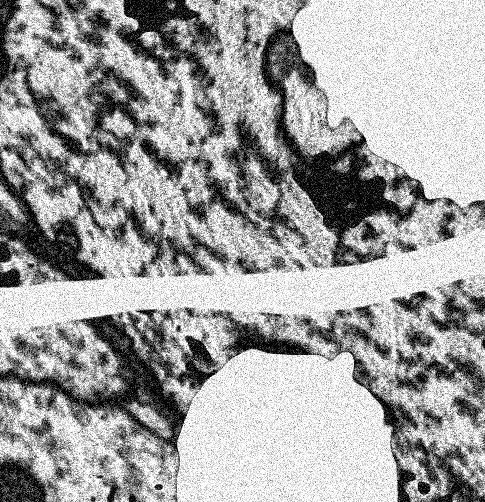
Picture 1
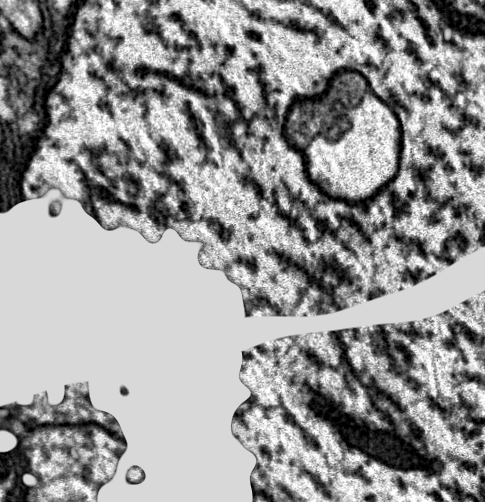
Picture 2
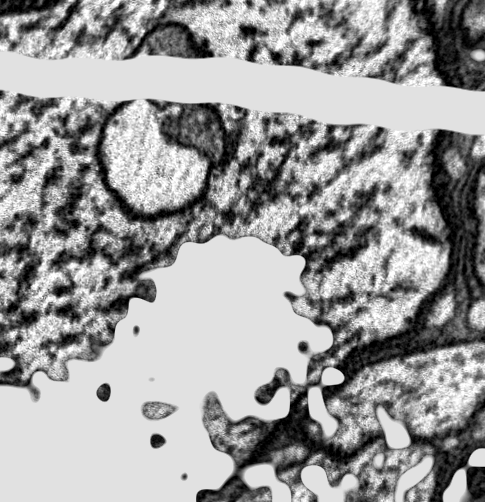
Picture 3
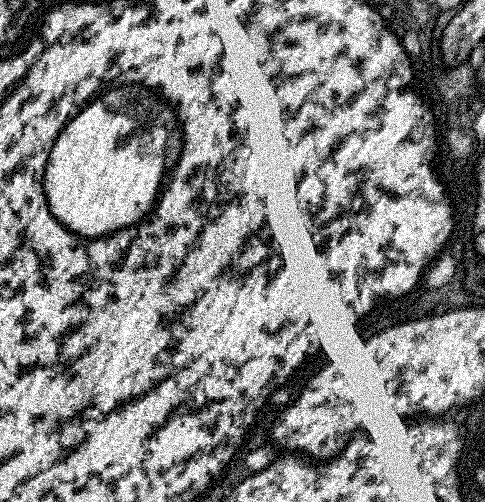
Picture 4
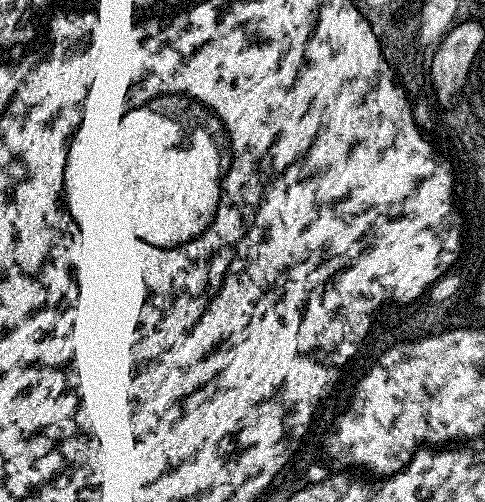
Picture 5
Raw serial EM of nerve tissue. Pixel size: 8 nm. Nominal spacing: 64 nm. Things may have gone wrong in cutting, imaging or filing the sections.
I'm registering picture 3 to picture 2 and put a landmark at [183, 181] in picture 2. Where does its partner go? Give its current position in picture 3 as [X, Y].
[306, 213]

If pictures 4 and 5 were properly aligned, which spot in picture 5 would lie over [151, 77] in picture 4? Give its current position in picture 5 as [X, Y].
[193, 90]

